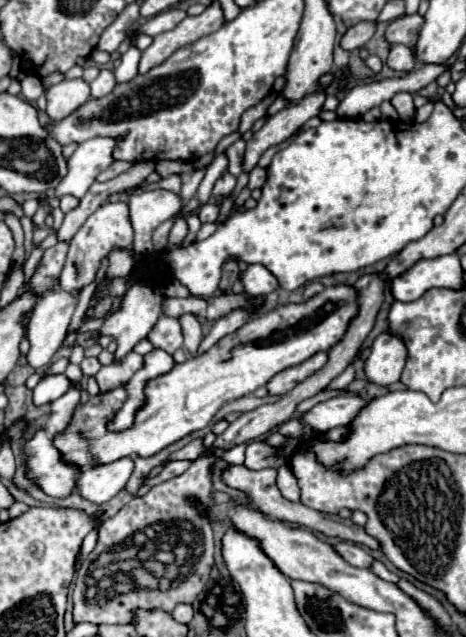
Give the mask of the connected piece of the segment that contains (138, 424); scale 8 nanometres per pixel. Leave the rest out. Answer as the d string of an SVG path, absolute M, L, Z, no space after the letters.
M330 286L304 304L286 304L248 320L240 330L224 336L206 354L176 364L164 376L148 380L144 388L144 406L138 408L134 424L128 430L112 432L108 422L114 420L126 400L126 386L104 392L82 404L68 426L52 438L62 462L84 466L102 466L120 458L148 458L168 444L204 428L218 408L230 400L252 394L256 388L278 372L298 366L320 350L330 350L344 336L348 322L356 316L356 290L352 286Z

